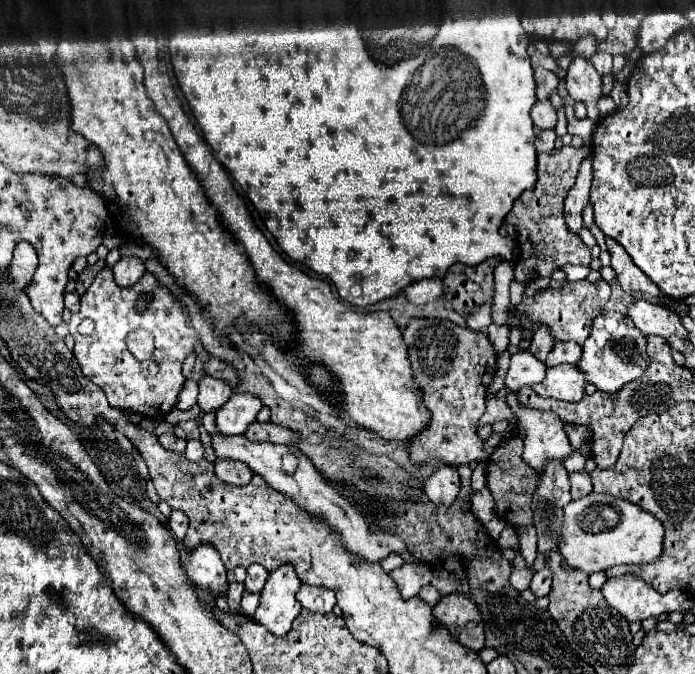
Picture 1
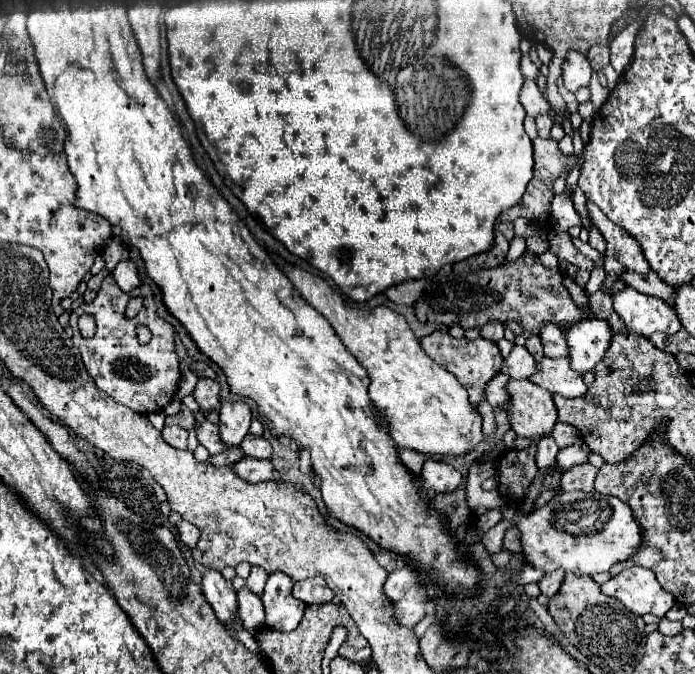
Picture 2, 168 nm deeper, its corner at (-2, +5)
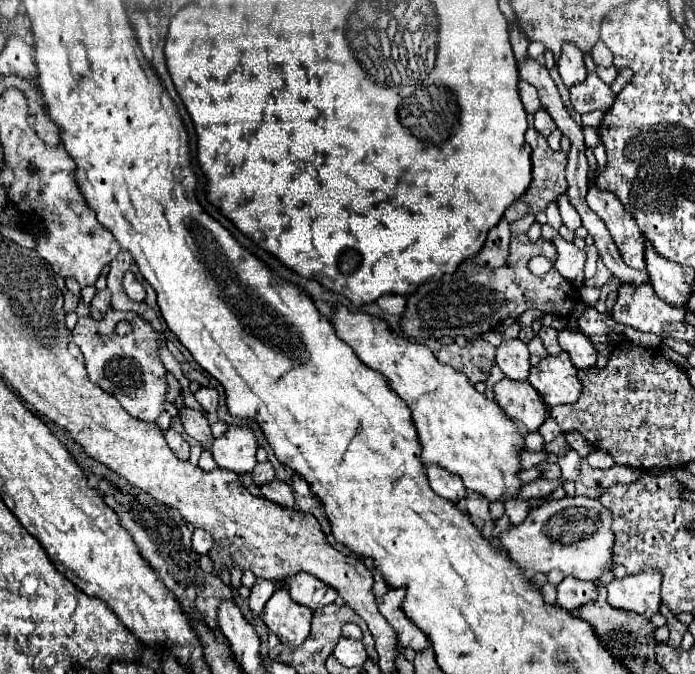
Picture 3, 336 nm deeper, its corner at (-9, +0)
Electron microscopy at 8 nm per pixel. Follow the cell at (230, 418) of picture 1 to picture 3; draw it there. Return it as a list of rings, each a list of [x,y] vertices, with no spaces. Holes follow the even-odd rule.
[[[229,427],[211,445],[211,455],[221,469],[229,469],[239,477],[251,473],[255,467],[257,439],[249,427]]]

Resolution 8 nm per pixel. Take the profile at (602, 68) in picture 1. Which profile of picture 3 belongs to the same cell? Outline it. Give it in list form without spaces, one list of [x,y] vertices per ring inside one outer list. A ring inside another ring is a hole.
[[[597,41],[597,45],[593,47],[591,55],[593,55],[593,61],[597,65],[601,65],[601,67],[611,67],[613,65],[613,53],[605,47],[603,41]]]

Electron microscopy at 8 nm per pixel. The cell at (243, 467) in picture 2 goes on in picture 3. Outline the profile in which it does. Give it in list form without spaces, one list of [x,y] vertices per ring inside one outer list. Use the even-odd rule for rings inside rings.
[[[275,479],[275,481],[267,483],[267,485],[261,485],[261,493],[269,501],[273,501],[273,503],[277,503],[281,507],[287,507],[287,509],[295,507],[295,495],[293,495],[291,487],[287,483],[283,483],[283,481],[277,481]]]

